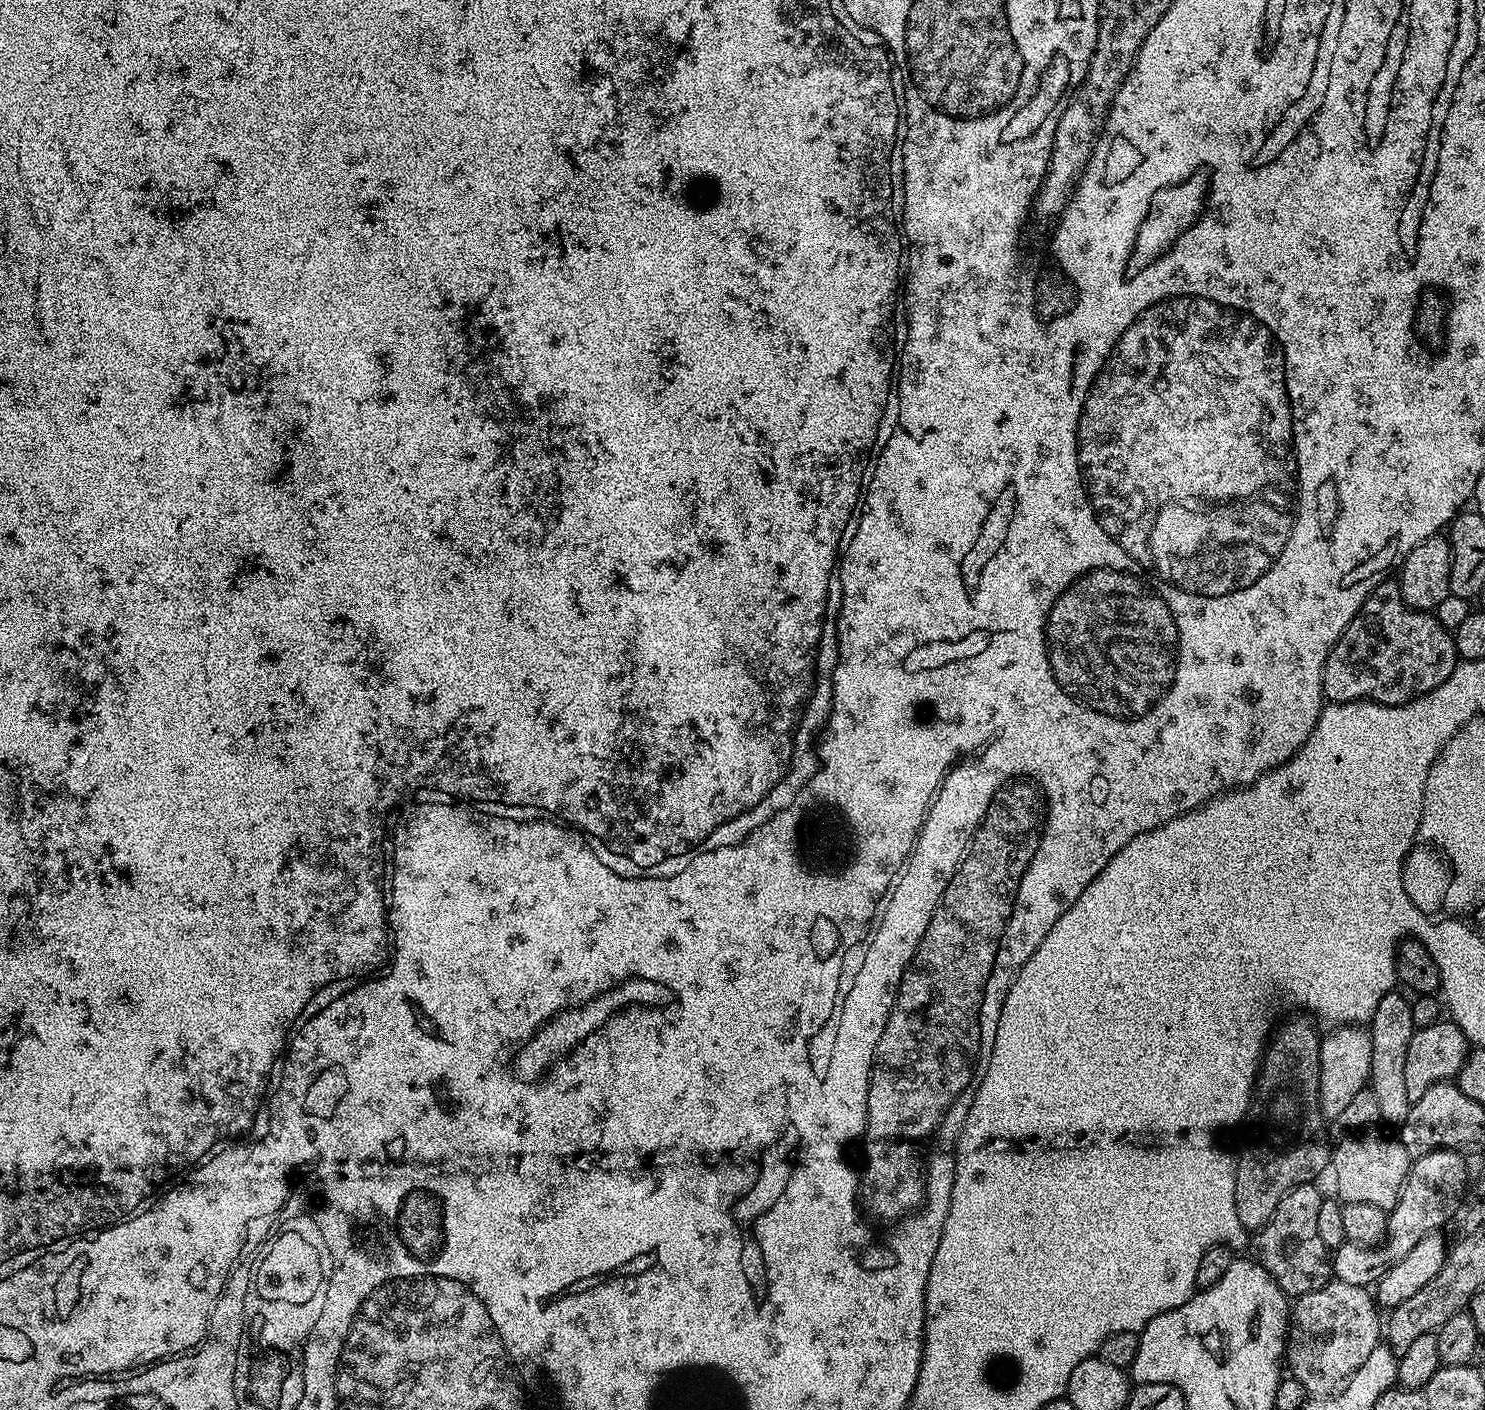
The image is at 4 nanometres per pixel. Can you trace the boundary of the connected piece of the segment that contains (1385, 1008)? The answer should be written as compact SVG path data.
M1400 990L1386 993L1382 1002L1378 1002L1370 1021L1372 1061L1368 1075L1372 1093L1378 1098L1378 1106L1385 1121L1403 1121L1405 1109L1409 1107L1410 1101L1406 1094L1406 1049L1410 1047L1410 1038L1416 1029L1412 1020L1412 1000Z

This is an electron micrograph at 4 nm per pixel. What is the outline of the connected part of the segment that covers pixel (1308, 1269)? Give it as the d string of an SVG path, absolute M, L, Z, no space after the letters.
M1315 1183L1299 1184L1290 1189L1278 1202L1278 1210L1264 1223L1254 1236L1255 1259L1278 1282L1285 1296L1305 1296L1333 1279L1330 1250L1318 1234L1318 1208L1325 1197L1316 1189Z

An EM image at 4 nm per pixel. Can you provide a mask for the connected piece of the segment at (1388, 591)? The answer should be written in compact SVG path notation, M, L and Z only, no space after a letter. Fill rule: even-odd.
M1381 582L1362 602L1358 614L1334 642L1324 667L1324 694L1333 704L1351 700L1373 700L1376 704L1405 704L1434 690L1454 674L1458 663L1453 633L1440 625L1432 612L1411 608L1402 598L1399 583Z

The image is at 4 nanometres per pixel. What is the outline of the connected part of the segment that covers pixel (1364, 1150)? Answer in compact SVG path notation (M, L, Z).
M1352 1134L1339 1141L1337 1148L1330 1152L1330 1176L1336 1179L1335 1195L1344 1204L1367 1202L1369 1206L1378 1206L1392 1210L1400 1204L1400 1192L1408 1181L1408 1170L1413 1157L1404 1149L1399 1139L1387 1140L1384 1136L1372 1134Z

